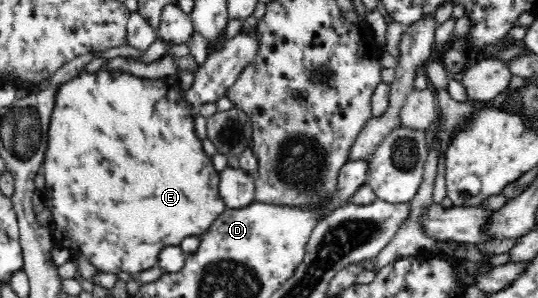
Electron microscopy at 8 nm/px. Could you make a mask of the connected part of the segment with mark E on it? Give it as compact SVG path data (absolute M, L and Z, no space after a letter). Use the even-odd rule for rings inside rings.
M99 70L94 73L81 72L77 77L63 84L57 92L55 106L49 120L47 132L47 146L44 156L45 186L44 193L46 204L52 212L53 221L50 226L53 243L61 248L70 249L74 255L85 256L98 272L127 272L137 274L157 265L157 256L166 246L180 246L181 241L187 236L199 237L207 231L218 216L227 208L219 195L218 184L220 172L213 167L212 157L203 151L202 141L195 133L194 118L198 110L183 100L183 110L171 110L171 88L163 78L139 78L131 73L117 70Z

